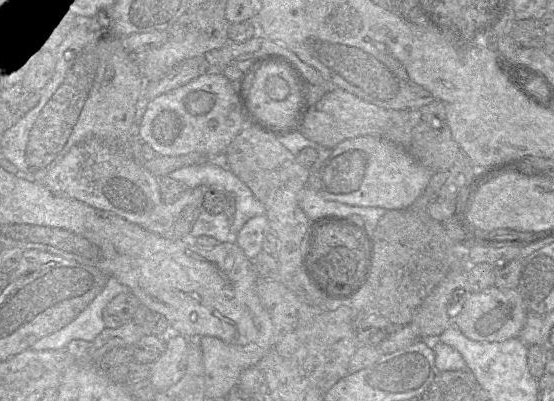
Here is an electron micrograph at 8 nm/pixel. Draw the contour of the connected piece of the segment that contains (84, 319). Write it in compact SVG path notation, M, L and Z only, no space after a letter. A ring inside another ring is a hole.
M110 276L106 286L90 304L68 325L50 335L36 341L30 349L62 350L72 340L92 341L105 329L103 322L103 310L107 304L117 295L128 293L130 289L121 284L115 277Z

